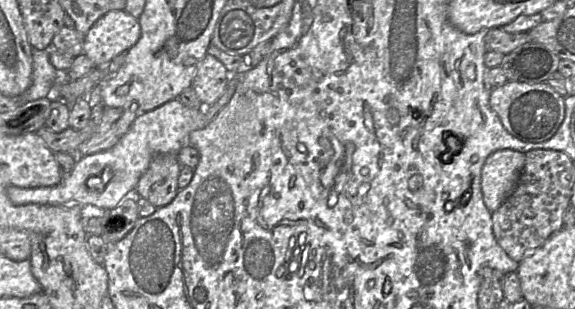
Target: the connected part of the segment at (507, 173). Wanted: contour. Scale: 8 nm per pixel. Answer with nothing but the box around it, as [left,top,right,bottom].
[481,149,526,213]

